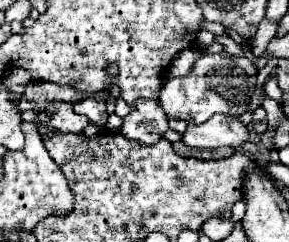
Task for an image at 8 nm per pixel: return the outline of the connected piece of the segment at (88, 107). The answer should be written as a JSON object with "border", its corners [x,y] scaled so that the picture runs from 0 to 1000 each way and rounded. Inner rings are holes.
{"border":[[[356,368],[336,401],[294,409],[294,417],[280,417],[280,426],[260,426],[260,434],[253,434],[253,442],[260,442],[260,467],[301,475],[315,508],[329,508],[329,517],[343,517],[343,525],[356,533],[363,508],[370,508],[370,483],[377,483],[370,459],[363,459],[363,409],[370,409],[370,401],[377,401],[377,376]]]}

